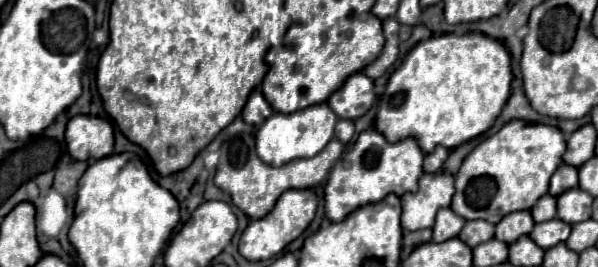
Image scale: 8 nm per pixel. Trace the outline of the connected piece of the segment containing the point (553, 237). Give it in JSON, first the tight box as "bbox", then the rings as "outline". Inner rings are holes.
{"bbox":[530,219,570,249],"outline":[[[550,219],[550,221],[544,221],[544,223],[536,223],[532,233],[530,233],[530,239],[540,245],[542,249],[550,249],[554,247],[556,243],[562,243],[566,241],[570,235],[570,225],[560,221],[560,219]]]}

